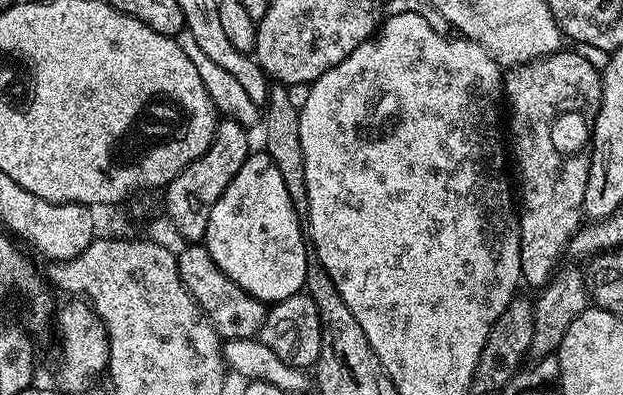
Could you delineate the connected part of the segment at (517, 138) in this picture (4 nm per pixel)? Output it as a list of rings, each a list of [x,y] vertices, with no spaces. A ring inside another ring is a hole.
[[[563,48],[556,54],[549,54],[547,58],[537,58],[535,62],[526,62],[522,66],[513,67],[504,78],[504,102],[507,107],[510,105],[508,142],[512,147],[513,165],[514,162],[518,165],[516,186],[517,189],[518,186],[522,189],[522,198],[520,194],[522,211],[518,219],[522,249],[520,252],[522,282],[545,284],[554,277],[559,269],[558,261],[561,260],[562,253],[564,255],[567,253],[572,236],[584,222],[582,189],[558,190],[558,170],[554,167],[554,150],[559,150],[562,154],[574,154],[585,142],[587,145],[591,141],[592,126],[588,118],[582,114],[593,116],[598,113],[602,103],[602,75],[595,66],[588,64],[588,60],[584,60],[584,56],[580,56],[573,49]]]

